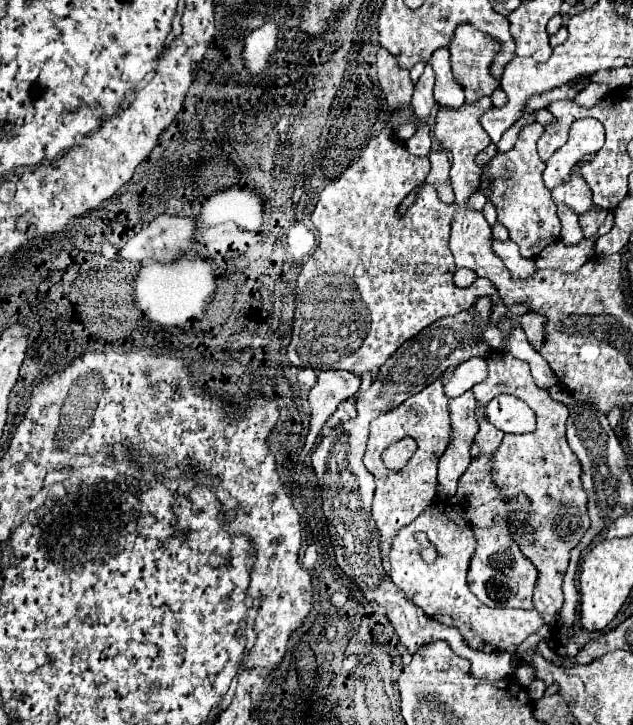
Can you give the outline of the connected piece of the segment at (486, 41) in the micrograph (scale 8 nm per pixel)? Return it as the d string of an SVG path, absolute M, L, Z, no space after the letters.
M471 24L457 26L449 52L451 52L451 66L453 66L455 80L465 90L467 102L473 102L475 98L481 98L481 96L491 96L493 90L499 88L501 80L491 78L491 62L495 60L495 54L499 54L499 50L501 50L501 42L497 42L497 38L491 38L489 34L475 30L475 26Z

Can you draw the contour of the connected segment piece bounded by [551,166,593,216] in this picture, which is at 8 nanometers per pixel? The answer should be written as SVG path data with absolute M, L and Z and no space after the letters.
M577 166L571 172L571 180L565 182L563 186L557 186L553 192L553 200L559 204L569 206L577 216L583 216L587 210L593 206L593 196L585 180L577 174Z

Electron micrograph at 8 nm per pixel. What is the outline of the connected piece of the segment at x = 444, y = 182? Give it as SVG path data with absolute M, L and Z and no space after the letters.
M433 152L429 156L431 160L431 172L427 176L427 182L437 190L439 200L445 204L453 204L453 188L449 182L449 168L451 162L445 152Z

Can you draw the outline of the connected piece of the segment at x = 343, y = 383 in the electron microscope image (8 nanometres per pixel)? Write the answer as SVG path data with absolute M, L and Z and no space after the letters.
M319 370L315 386L309 390L309 416L310 426L307 442L303 446L303 454L298 458L306 458L317 445L321 435L321 428L327 418L337 410L339 402L351 398L359 390L361 378L353 376L345 370Z

